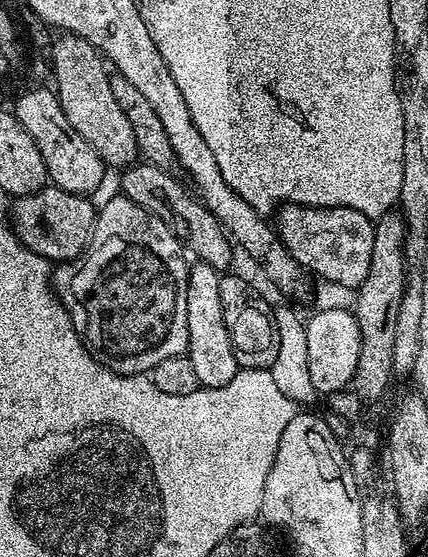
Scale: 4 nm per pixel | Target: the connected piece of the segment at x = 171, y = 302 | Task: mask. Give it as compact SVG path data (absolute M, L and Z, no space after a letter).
M114 195L114 200L109 200L105 205L100 205L96 213L93 230L89 233L89 240L85 243L85 249L82 250L74 260L66 260L58 263L51 272L51 287L65 312L71 318L75 330L83 334L85 347L104 368L110 368L112 372L120 372L123 376L135 376L138 374L147 374L163 358L172 356L183 356L189 350L189 335L187 334L187 286L189 285L190 265L185 264L186 253L183 251L182 241L176 232L160 215L149 216L149 208L143 204L131 202L125 196Z

